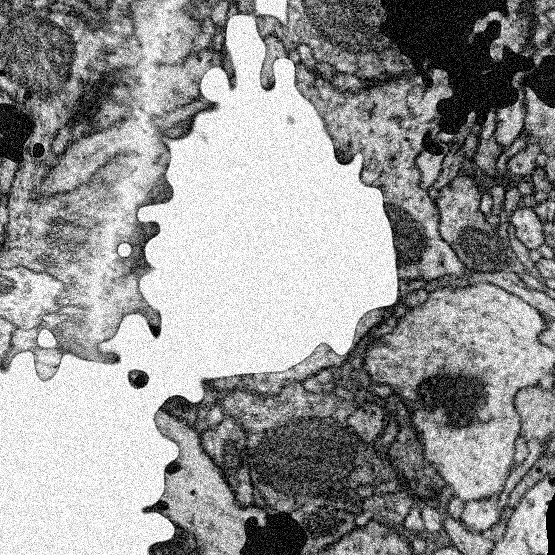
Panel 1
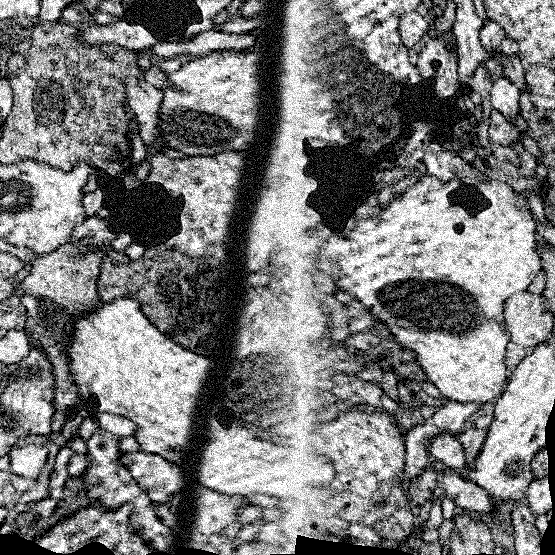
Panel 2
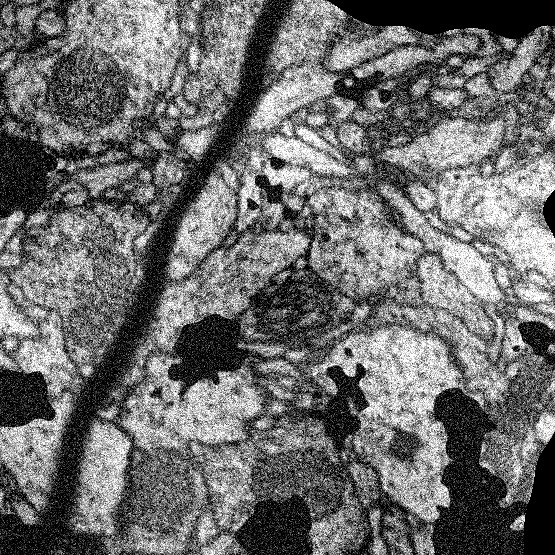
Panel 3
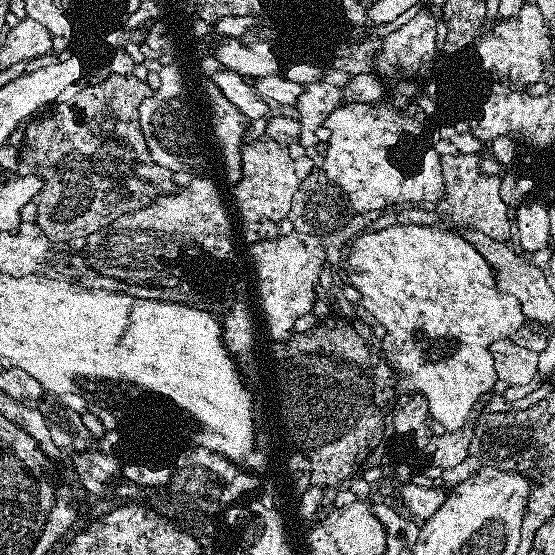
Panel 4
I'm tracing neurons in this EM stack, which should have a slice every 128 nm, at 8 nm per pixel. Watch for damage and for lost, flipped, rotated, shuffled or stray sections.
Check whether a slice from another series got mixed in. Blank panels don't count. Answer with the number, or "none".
none

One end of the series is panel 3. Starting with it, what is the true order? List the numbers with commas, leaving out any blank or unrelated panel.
3, 4, 1, 2

